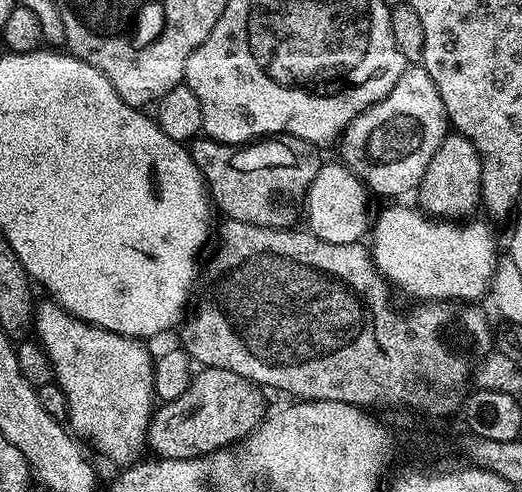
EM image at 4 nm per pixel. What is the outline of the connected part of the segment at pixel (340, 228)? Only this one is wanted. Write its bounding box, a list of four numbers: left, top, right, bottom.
[307,162,371,244]

